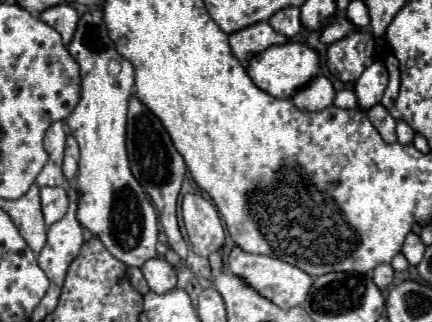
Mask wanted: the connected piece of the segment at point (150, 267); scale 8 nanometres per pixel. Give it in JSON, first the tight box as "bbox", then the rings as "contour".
{"bbox":[142,258,178,294],"contour":[[[164,258],[148,260],[142,266],[142,272],[144,272],[144,278],[146,278],[150,290],[156,294],[164,294],[164,292],[170,292],[172,288],[176,288],[176,282],[178,282],[176,270]]]}

